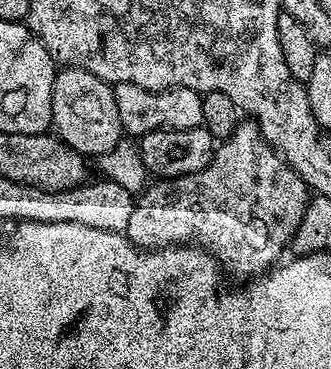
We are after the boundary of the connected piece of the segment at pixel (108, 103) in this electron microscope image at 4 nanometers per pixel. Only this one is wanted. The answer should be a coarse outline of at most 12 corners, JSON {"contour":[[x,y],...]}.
{"contour":[[62,66],[52,126],[83,156],[123,141],[113,85]]}

